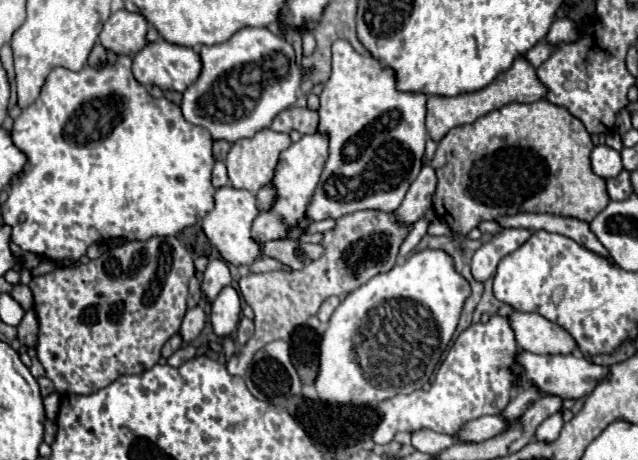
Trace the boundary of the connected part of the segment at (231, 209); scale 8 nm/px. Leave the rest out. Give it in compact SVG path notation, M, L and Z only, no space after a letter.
M222 186L214 194L214 210L206 214L202 220L202 228L210 240L212 246L222 254L222 258L234 266L250 266L260 254L262 246L258 240L252 236L252 222L258 216L258 206L256 206L256 196L248 190L238 190L232 186Z

